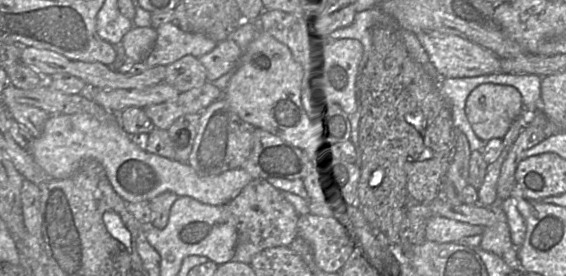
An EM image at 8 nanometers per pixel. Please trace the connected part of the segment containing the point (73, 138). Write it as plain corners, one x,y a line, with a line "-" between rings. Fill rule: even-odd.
85,113
53,115
45,122
41,135
34,138
29,152
52,179
73,175
85,161
99,161
112,187
126,202
149,202
164,192
172,192
178,196
190,196
204,204
225,205
253,179
242,167
219,175
199,176
187,162
142,150
122,129
118,116
114,116
114,120
99,120

